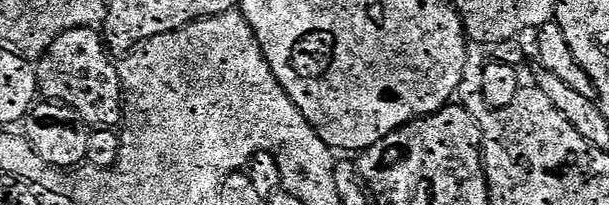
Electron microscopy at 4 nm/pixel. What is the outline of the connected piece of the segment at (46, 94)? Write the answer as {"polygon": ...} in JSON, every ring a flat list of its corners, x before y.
{"polygon":[[96,26,60,32,44,48,36,68,37,90,42,100,64,103,75,112,82,124,93,129,117,129,122,126,121,73,114,56,105,46,102,32]]}

